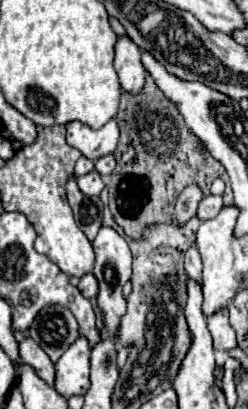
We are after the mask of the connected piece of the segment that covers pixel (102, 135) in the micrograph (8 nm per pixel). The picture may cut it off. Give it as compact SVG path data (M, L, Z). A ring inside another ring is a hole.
M110 120L100 130L92 130L82 122L66 124L66 140L70 146L82 152L82 156L90 160L98 160L100 156L114 154L120 138L120 128L116 120Z

